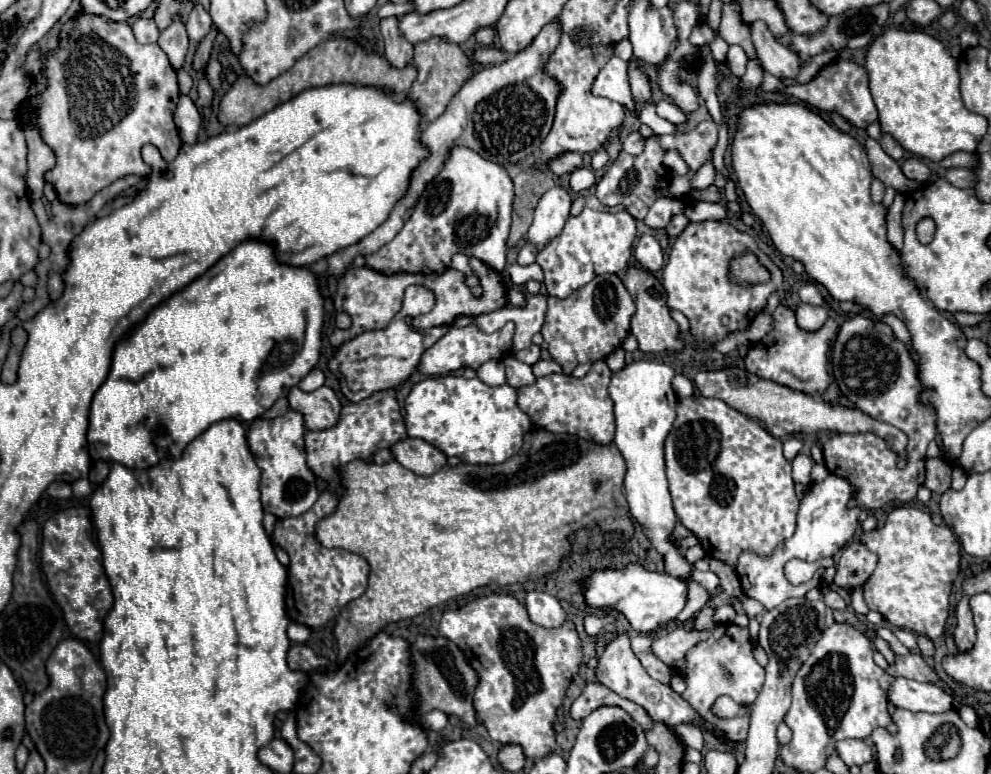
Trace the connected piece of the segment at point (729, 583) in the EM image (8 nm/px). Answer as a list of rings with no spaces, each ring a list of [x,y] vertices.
[[[707,559],[707,561],[709,561],[711,571],[721,579],[721,589],[729,597],[739,597],[743,591],[741,591],[741,583],[739,583],[739,577],[733,571],[733,567],[729,567],[729,565],[725,565],[723,561],[717,561],[717,559]]]

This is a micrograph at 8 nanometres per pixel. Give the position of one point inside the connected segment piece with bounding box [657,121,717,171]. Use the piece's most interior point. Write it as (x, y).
(696, 147)

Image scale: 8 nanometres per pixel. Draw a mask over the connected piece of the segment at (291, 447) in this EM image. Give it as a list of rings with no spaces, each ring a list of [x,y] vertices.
[[[289,409],[285,415],[275,419],[256,419],[247,431],[249,450],[257,466],[262,470],[259,491],[261,491],[263,511],[273,513],[279,519],[299,517],[307,513],[319,497],[317,477],[307,465],[305,433],[307,429],[303,415],[295,409]]]

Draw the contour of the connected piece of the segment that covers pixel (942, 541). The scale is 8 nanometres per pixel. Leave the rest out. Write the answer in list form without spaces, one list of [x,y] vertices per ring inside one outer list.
[[[897,507],[881,529],[867,531],[861,541],[879,555],[877,569],[867,579],[865,591],[873,591],[873,611],[879,611],[893,627],[937,639],[949,615],[949,595],[961,567],[961,545],[947,525],[935,525],[931,515],[915,507]]]

